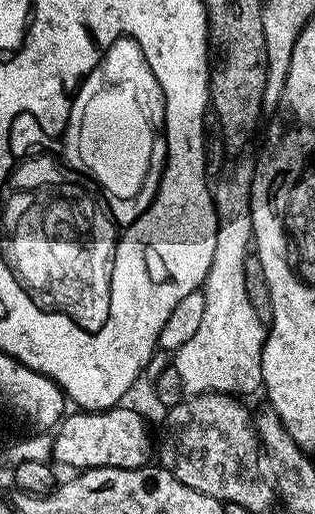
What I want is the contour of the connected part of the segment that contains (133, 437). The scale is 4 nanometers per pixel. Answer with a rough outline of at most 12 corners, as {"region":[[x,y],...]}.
{"region":[[111,407],[68,413],[52,459],[84,470],[137,468],[155,448],[147,421]]}

